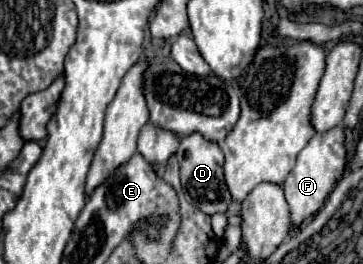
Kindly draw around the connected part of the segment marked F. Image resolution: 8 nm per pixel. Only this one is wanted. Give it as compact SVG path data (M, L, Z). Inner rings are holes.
M337 125L325 133L317 131L311 137L311 141L307 143L307 147L297 155L297 163L283 183L285 197L287 197L287 203L291 209L291 219L293 219L295 227L301 225L301 221L313 217L321 209L321 205L325 203L325 199L329 197L329 193L337 185L337 181L341 179L341 175L345 171L345 161L347 161L345 131L341 125Z

